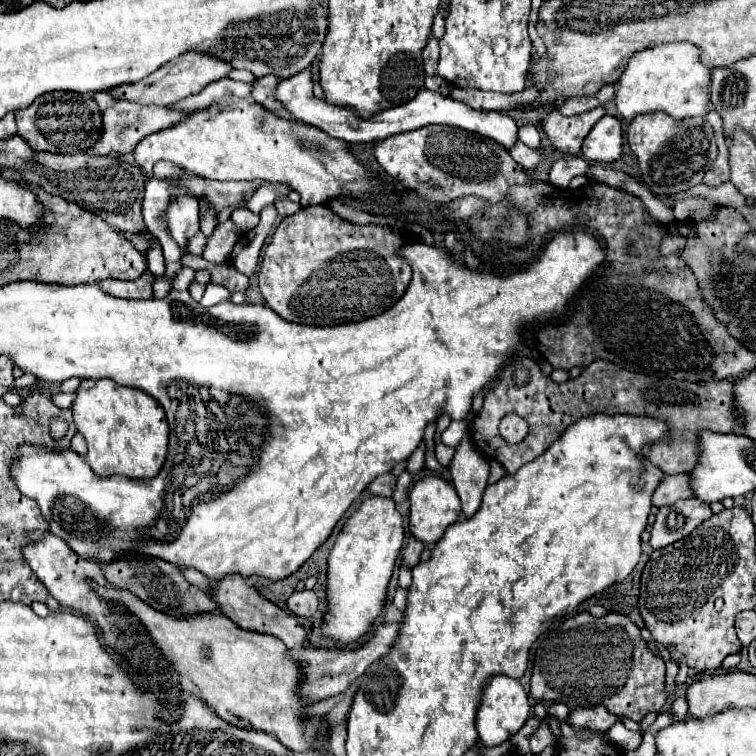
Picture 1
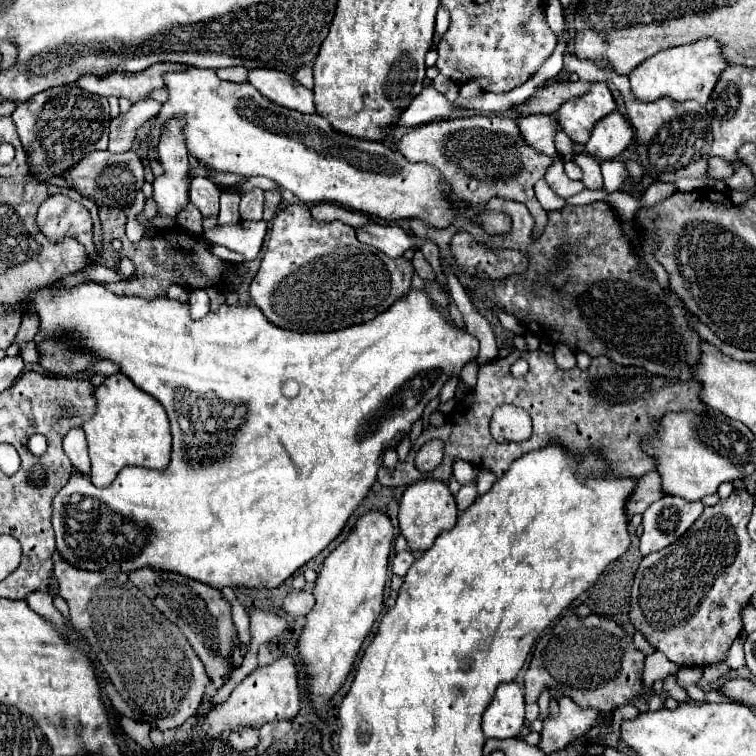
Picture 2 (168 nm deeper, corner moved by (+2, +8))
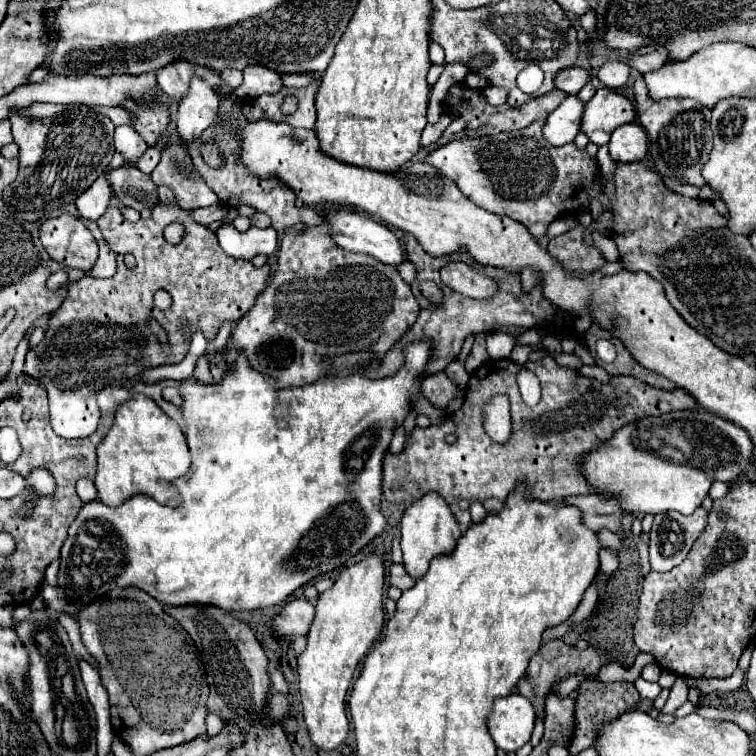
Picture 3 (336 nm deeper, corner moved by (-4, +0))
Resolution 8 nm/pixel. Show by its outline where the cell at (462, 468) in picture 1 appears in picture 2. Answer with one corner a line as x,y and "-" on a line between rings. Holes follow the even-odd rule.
476,480
468,482
468,484
462,484
462,488
458,490
456,494
456,504
458,504
458,510
464,512
478,496
478,490
476,490

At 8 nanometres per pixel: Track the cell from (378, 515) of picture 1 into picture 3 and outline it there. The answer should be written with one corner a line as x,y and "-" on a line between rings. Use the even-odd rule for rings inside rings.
368,554
356,566
342,570
336,578
336,584
318,598
316,618
308,632
308,646
298,658
298,684
306,728
310,732
312,742
324,752
336,750
348,736
346,692
352,684
352,676
358,662
380,638
384,626
382,592
382,556

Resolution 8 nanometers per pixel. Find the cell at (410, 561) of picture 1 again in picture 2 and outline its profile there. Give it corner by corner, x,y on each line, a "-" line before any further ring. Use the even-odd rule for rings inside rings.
398,552
392,560
392,572
398,576
406,576
408,568
414,564
414,556
412,552

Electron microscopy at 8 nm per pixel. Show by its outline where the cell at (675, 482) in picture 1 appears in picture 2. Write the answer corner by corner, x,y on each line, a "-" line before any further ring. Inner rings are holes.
656,470
644,474
636,482
636,488
628,500
628,506
626,506
628,518
632,514
642,514
652,502
656,502
662,496
664,496
664,490
662,490
662,482
660,482
660,474

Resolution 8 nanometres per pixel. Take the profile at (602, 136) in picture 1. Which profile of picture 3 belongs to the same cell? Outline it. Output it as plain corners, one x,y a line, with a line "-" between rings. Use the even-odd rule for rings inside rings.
630,122
614,130
608,148
614,162
638,162
648,152
648,136
640,124

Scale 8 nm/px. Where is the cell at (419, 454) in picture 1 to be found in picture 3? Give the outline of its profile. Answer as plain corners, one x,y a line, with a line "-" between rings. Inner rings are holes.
438,372
438,374
432,374
432,376
422,380
422,394
434,406
445,409
448,406
448,402
452,398
460,396
462,392
456,388
456,384
444,372

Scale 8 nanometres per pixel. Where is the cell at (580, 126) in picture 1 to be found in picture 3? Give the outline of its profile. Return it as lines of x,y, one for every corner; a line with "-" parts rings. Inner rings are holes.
598,88
594,98
586,102
584,118
582,118
582,132
594,142
596,146
604,146
610,140
610,134
626,122
636,120
634,104
610,90
610,88

